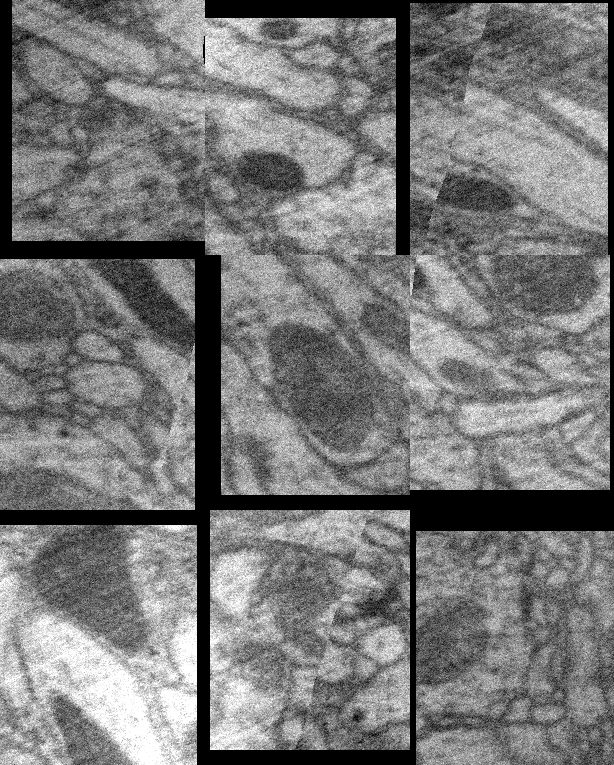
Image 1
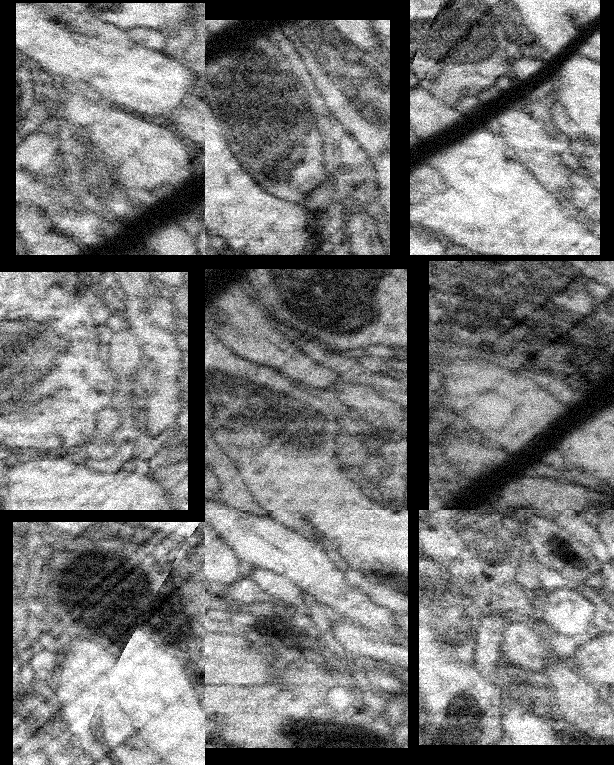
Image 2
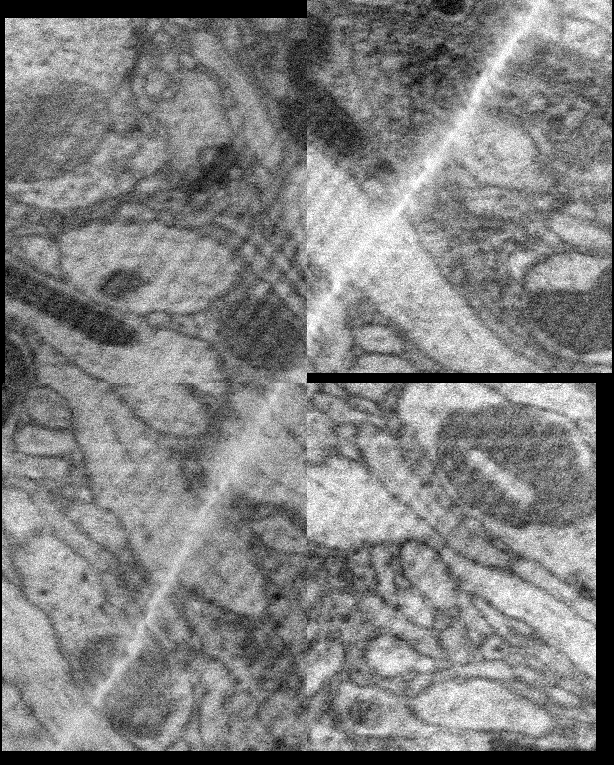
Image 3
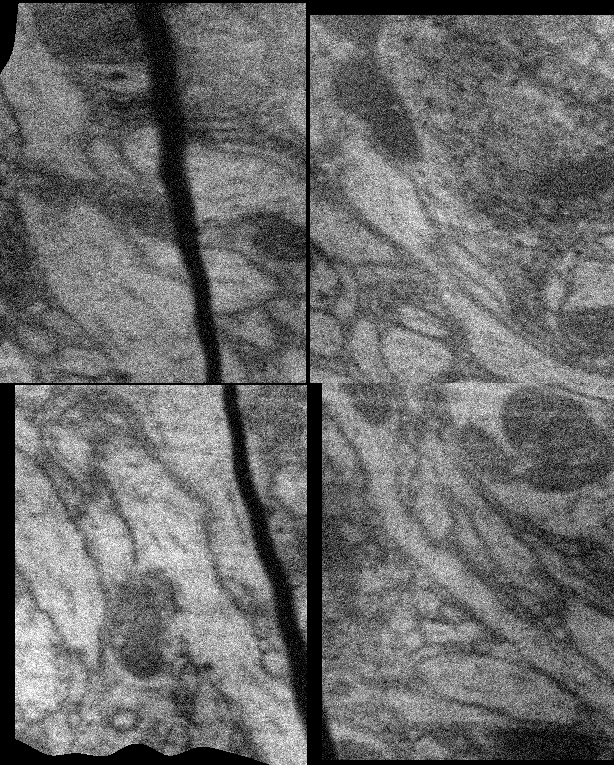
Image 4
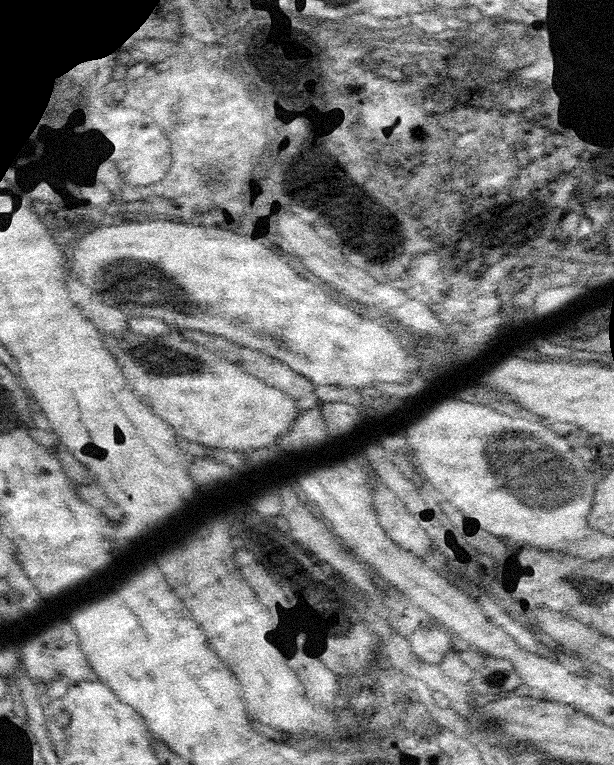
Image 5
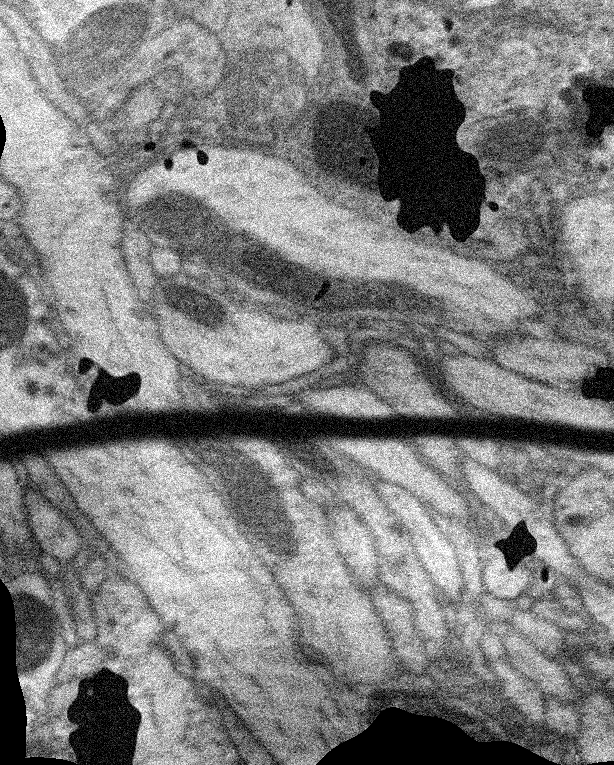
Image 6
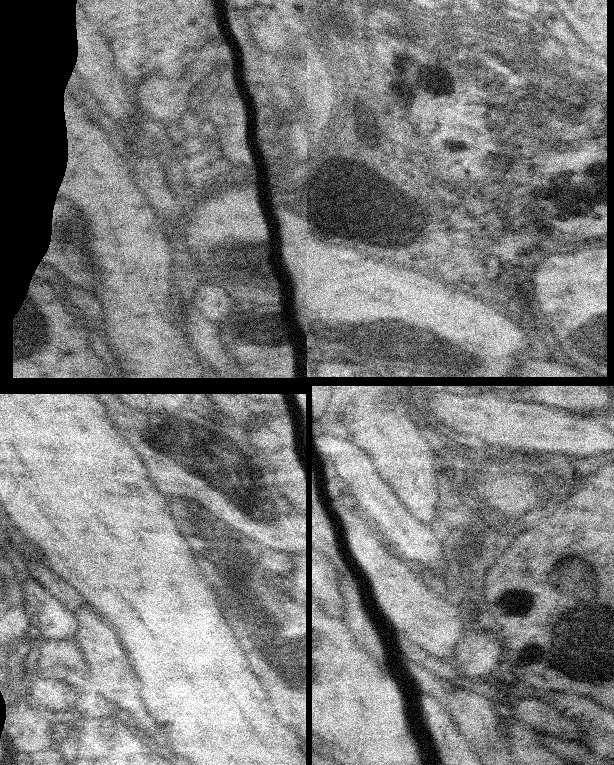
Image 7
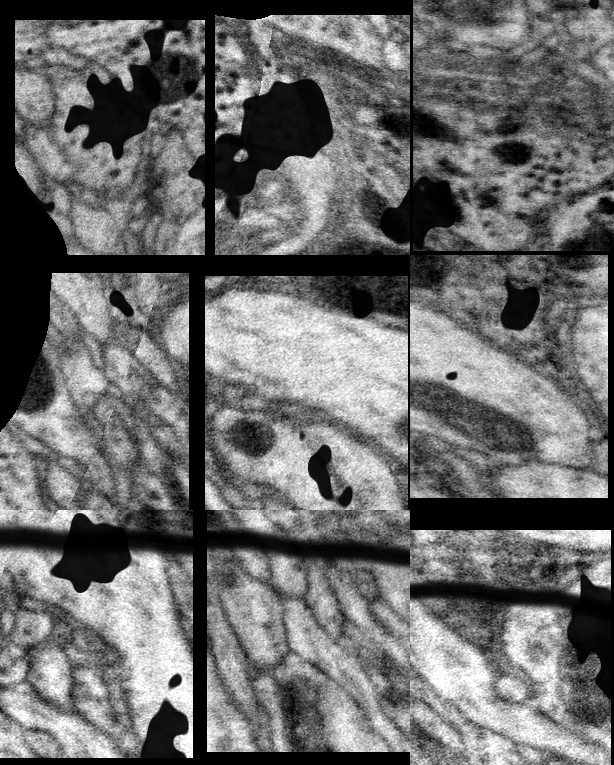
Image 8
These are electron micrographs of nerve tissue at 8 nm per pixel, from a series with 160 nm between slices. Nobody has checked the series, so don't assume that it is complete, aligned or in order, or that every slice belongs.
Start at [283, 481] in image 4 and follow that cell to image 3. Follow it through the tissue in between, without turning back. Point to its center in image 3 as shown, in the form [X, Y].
[279, 535]

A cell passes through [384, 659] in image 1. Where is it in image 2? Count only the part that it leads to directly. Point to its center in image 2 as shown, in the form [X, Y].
[567, 613]

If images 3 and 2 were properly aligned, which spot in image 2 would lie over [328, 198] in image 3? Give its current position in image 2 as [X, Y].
[150, 702]

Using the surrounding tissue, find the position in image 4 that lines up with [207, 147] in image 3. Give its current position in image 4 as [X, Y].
[217, 74]

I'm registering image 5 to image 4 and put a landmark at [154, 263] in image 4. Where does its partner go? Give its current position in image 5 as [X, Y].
[114, 384]

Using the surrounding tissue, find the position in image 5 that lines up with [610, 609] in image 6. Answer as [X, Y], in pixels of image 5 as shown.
[556, 671]

